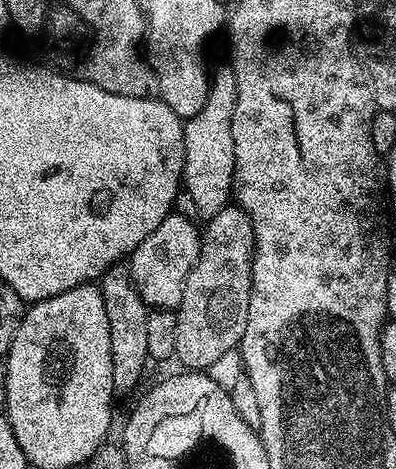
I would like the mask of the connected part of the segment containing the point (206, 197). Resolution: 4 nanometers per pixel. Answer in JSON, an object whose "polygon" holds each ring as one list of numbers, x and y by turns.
{"polygon":[[230,67,214,70,210,78,211,90,207,102,197,115,183,122,185,159,183,160,183,181,185,197,200,213,203,219,217,215,233,197,235,184,235,156,233,155,233,107,237,107,237,79]]}

